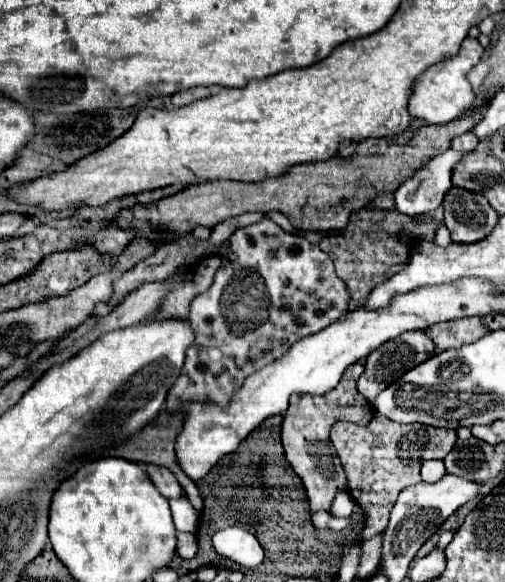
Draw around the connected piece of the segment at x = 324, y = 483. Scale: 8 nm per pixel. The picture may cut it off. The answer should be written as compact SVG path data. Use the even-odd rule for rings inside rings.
M360 363L350 365L344 371L338 387L334 387L326 395L292 395L290 407L284 413L282 445L286 451L286 459L304 483L312 511L318 511L318 509L330 511L330 505L336 493L346 491L346 475L330 443L330 429L334 421L368 423L374 417L374 407L356 389L356 381L362 375L362 371L364 371L364 365Z

